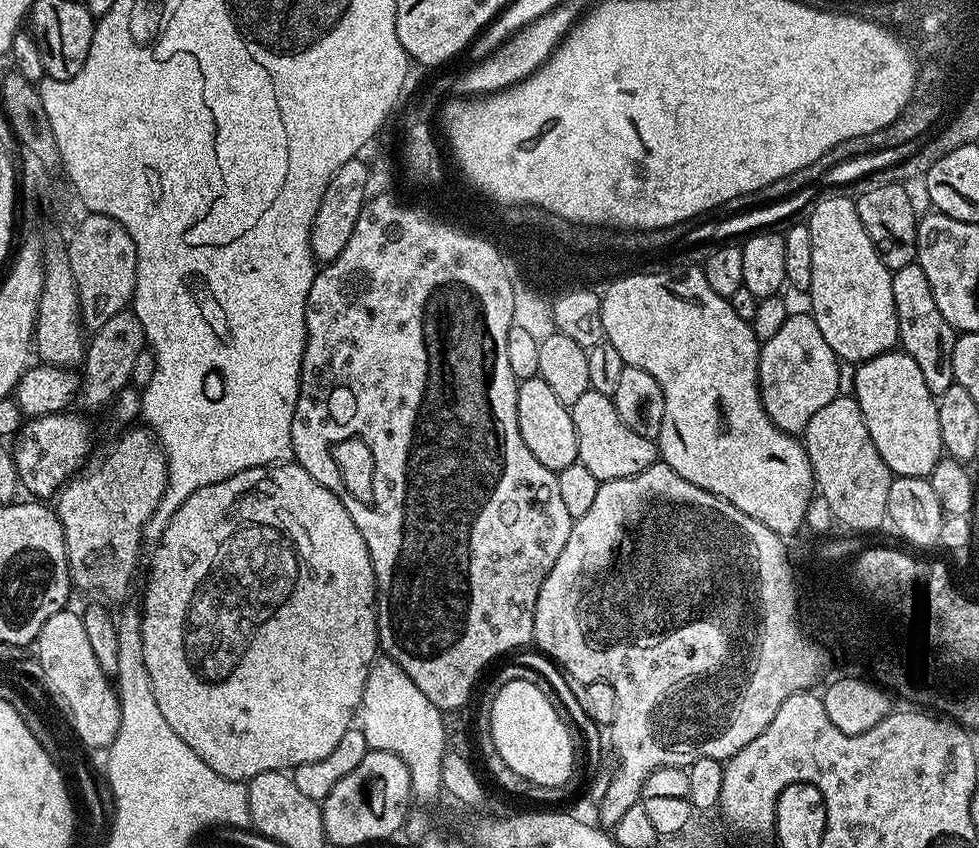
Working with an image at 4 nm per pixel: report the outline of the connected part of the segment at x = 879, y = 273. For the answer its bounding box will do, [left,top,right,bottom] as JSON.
[806,195,900,366]

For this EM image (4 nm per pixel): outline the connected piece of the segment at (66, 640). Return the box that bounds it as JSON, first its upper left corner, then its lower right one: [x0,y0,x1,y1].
[34,610,120,750]

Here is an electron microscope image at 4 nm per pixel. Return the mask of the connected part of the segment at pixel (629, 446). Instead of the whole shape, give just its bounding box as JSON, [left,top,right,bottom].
[571,391,658,481]

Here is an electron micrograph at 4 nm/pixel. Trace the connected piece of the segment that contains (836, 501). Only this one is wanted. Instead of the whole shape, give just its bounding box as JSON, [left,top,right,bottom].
[802,394,894,534]

